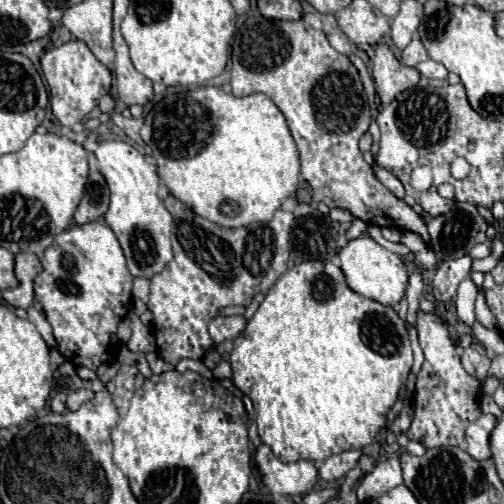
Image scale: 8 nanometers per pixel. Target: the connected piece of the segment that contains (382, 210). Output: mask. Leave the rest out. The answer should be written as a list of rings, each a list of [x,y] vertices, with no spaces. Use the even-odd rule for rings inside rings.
[[[250,13],[240,25],[234,35],[232,43],[232,95],[246,97],[252,93],[264,93],[270,97],[276,107],[284,113],[290,133],[296,141],[302,159],[302,177],[310,183],[314,191],[314,201],[326,203],[330,209],[340,207],[350,211],[354,217],[378,225],[378,227],[396,227],[400,231],[412,231],[422,237],[428,245],[428,231],[426,223],[416,211],[406,205],[402,199],[392,195],[374,175],[372,167],[364,161],[358,141],[368,131],[370,125],[370,107],[364,99],[364,87],[358,77],[356,67],[350,59],[338,53],[326,39],[322,31],[312,29],[302,19],[298,21],[270,21],[264,19],[260,13]]]

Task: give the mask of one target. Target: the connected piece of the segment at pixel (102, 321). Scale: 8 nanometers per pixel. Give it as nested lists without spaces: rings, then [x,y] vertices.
[[[92,221],[86,225],[72,225],[62,231],[54,243],[44,251],[44,271],[34,279],[34,295],[42,303],[44,315],[54,329],[58,349],[72,365],[98,369],[108,359],[108,347],[116,341],[118,323],[126,317],[132,304],[132,275],[126,267],[122,247],[106,223]]]

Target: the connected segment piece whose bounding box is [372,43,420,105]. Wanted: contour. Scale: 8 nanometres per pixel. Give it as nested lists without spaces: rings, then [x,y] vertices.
[[[380,43],[376,47],[376,55],[374,55],[372,77],[374,77],[374,83],[376,83],[376,93],[382,101],[382,105],[386,105],[398,93],[402,93],[410,87],[416,87],[418,79],[420,79],[420,73],[414,67],[402,65],[394,57],[390,47],[386,43]]]

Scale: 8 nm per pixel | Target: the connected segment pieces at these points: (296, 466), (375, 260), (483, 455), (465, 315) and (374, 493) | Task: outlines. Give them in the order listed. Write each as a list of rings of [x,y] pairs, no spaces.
[[[264,443],[256,449],[254,465],[258,467],[262,485],[270,493],[278,495],[306,495],[314,489],[318,479],[318,471],[312,461],[300,459],[296,463],[282,463]]]
[[[362,235],[354,241],[350,241],[340,253],[340,267],[346,275],[346,281],[350,285],[350,289],[354,289],[356,293],[368,297],[368,299],[374,299],[382,305],[396,305],[404,293],[406,293],[406,287],[408,287],[408,269],[404,265],[404,261],[400,259],[400,255],[396,253],[390,253],[388,249],[384,249],[382,245],[378,245],[372,237],[368,235]]]
[[[480,415],[468,429],[466,429],[466,451],[476,459],[490,459],[490,433],[496,427],[496,417],[494,415]]]
[[[464,279],[458,287],[458,295],[456,295],[456,313],[458,317],[468,325],[472,327],[476,317],[474,317],[474,301],[476,301],[476,285],[472,283],[472,279]]]
[[[392,457],[386,459],[382,463],[378,463],[374,467],[372,473],[368,473],[360,487],[358,487],[358,501],[360,503],[368,503],[370,499],[376,499],[380,495],[384,495],[386,491],[398,487],[402,483],[402,467],[400,467],[400,459]]]

